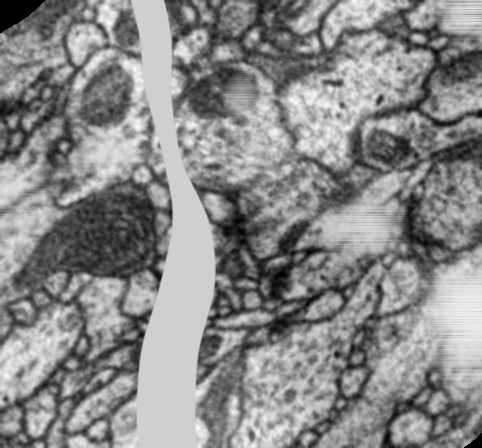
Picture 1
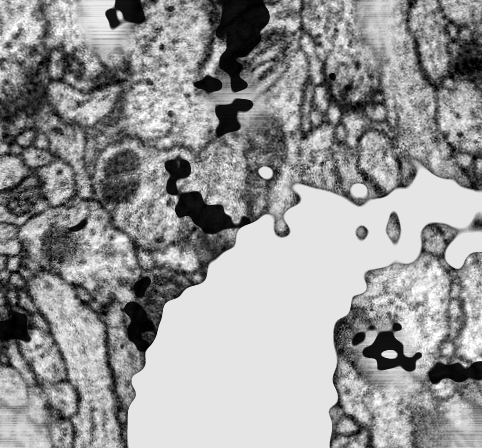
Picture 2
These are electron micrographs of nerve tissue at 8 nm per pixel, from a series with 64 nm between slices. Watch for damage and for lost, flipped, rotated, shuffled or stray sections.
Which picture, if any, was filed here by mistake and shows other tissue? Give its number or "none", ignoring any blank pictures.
none

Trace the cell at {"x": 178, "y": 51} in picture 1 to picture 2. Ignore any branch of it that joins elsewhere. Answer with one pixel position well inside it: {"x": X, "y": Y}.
{"x": 58, "y": 179}

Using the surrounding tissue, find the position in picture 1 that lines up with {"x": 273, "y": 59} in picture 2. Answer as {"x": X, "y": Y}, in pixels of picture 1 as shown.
{"x": 392, "y": 156}

